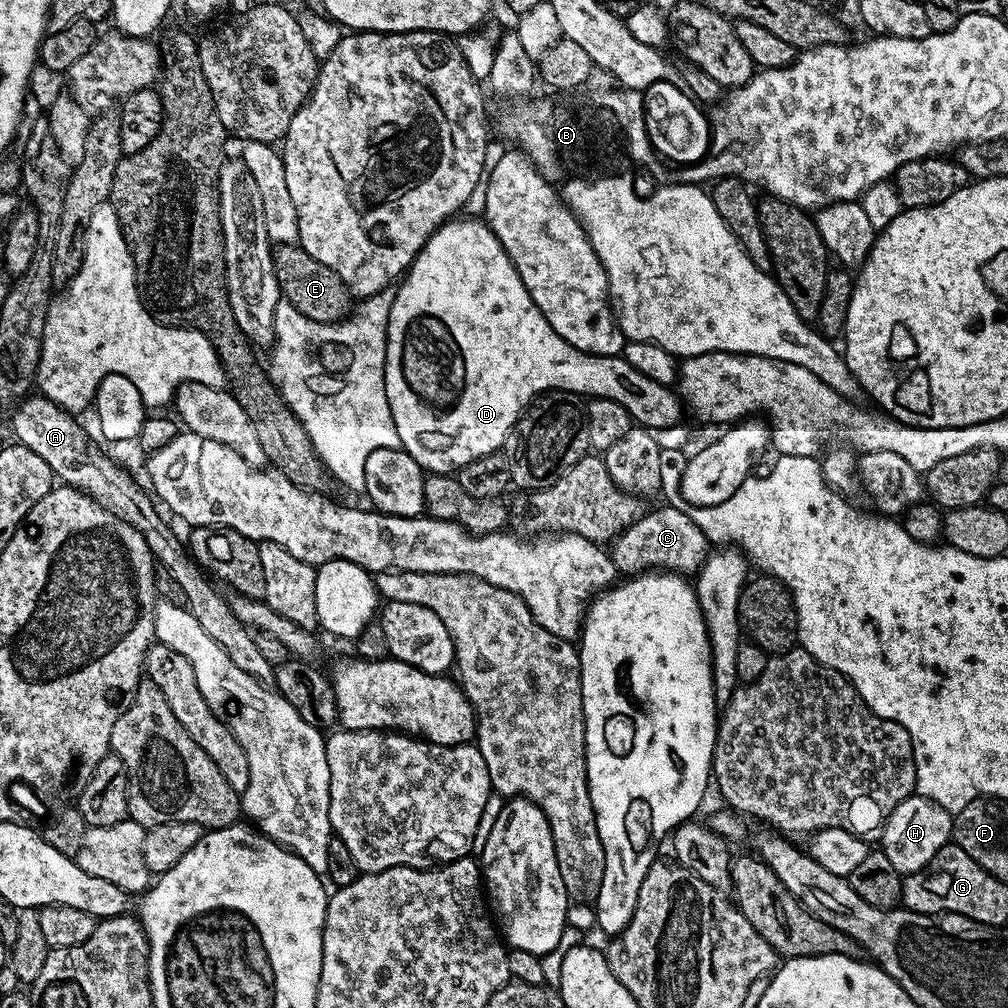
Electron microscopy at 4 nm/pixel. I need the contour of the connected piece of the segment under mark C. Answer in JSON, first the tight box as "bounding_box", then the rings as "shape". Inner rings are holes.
{"bounding_box":[610,508,710,574],"shape":[[[680,508],[645,511],[643,516],[638,517],[630,527],[622,530],[622,534],[618,534],[611,541],[610,555],[617,573],[643,574],[663,570],[677,574],[695,574],[700,571],[710,555],[710,545],[706,534],[702,534],[702,530],[698,530],[698,526],[694,526],[694,522],[688,517],[687,511]]]}

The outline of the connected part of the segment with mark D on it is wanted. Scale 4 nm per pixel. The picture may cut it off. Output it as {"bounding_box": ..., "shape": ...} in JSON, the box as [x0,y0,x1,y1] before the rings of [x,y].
{"bounding_box":[384,218,682,474],"shape":[[[453,218],[440,225],[436,233],[424,244],[424,249],[412,259],[412,265],[408,267],[396,288],[396,297],[390,306],[390,318],[388,319],[388,341],[386,342],[386,366],[384,367],[384,381],[386,382],[386,398],[390,402],[390,410],[394,418],[394,426],[398,430],[400,447],[418,462],[418,466],[425,473],[452,474],[464,468],[470,462],[481,460],[486,454],[501,451],[506,441],[513,435],[516,422],[520,419],[524,409],[536,399],[542,392],[556,390],[561,387],[560,376],[576,376],[575,395],[580,398],[610,398],[610,402],[618,402],[618,406],[626,406],[626,410],[632,415],[637,425],[649,430],[657,428],[675,428],[681,423],[682,401],[675,391],[667,384],[654,382],[654,378],[646,378],[626,362],[623,355],[595,356],[589,352],[578,350],[566,342],[546,322],[542,310],[530,298],[514,262],[502,250],[498,238],[488,229],[487,224],[480,218]]]}

